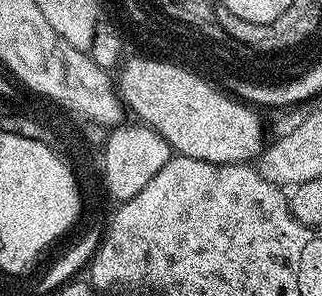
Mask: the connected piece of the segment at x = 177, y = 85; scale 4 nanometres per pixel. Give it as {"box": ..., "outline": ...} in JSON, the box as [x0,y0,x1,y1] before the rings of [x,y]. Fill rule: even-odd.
{"box":[117,56,265,164],"outline":[[[131,56],[118,67],[117,91],[124,107],[136,114],[142,125],[149,126],[158,132],[171,146],[176,155],[205,160],[213,164],[247,164],[258,159],[265,149],[263,142],[263,122],[256,111],[246,102],[239,101],[230,93],[218,90],[202,73],[183,72],[174,67],[159,66],[151,63],[147,57]]]}

